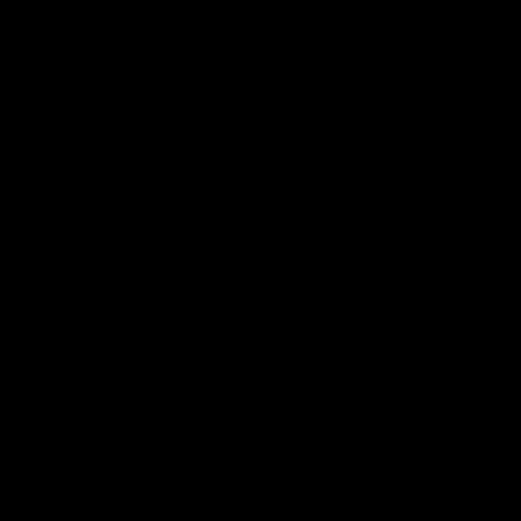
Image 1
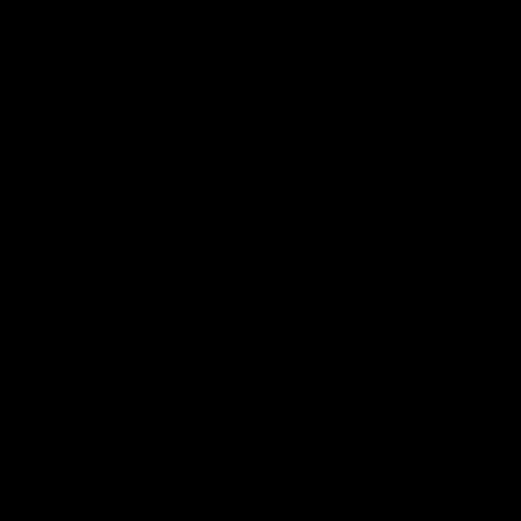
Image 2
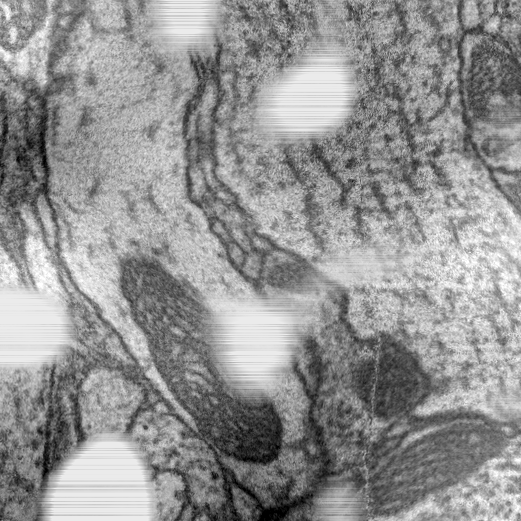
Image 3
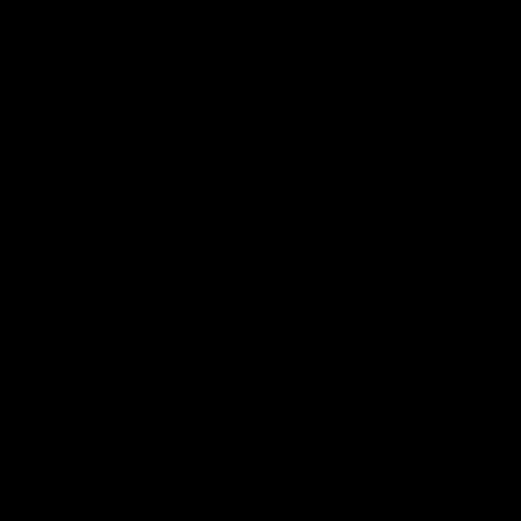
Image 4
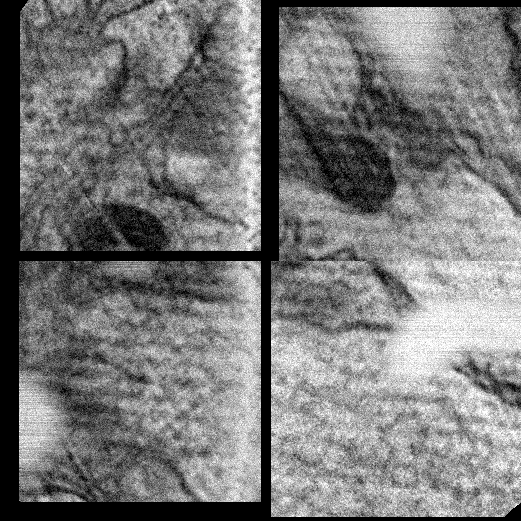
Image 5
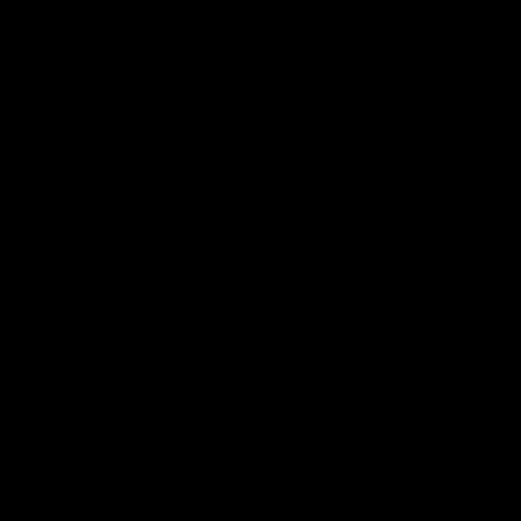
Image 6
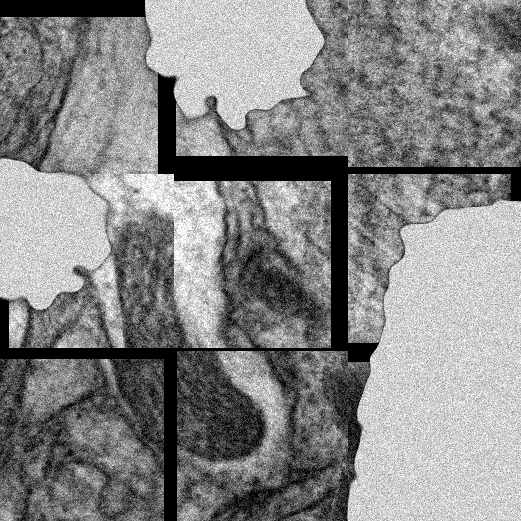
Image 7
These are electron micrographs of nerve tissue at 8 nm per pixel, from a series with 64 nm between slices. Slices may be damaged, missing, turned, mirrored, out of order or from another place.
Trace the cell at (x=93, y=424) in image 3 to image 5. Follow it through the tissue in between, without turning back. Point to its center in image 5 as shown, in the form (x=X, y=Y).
(x=317, y=67)

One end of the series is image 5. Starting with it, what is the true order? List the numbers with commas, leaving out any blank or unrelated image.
5, 7, 3

